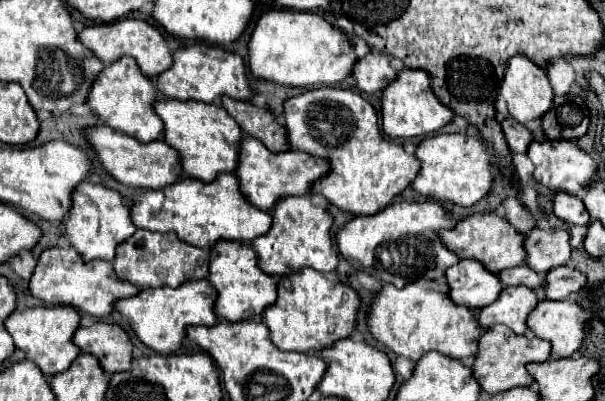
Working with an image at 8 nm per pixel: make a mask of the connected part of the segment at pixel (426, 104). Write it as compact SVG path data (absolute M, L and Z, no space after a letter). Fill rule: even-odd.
M401 69L399 75L381 91L381 123L383 131L391 139L419 137L425 133L439 131L451 121L451 117L453 113L433 95L429 75L423 69Z

